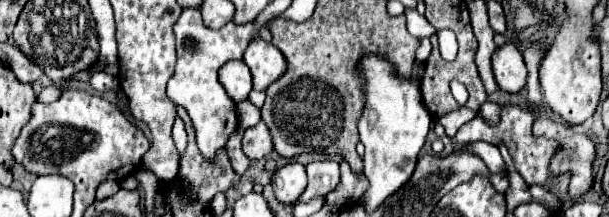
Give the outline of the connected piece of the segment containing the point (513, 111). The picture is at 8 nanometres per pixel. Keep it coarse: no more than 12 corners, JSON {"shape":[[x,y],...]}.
{"shape":[[505,105],[499,123],[481,113],[453,137],[509,149],[531,185],[551,187],[557,143],[531,133],[529,105]]}

